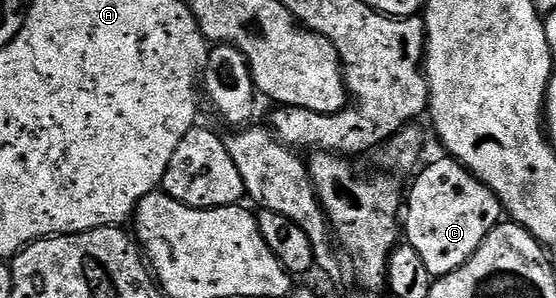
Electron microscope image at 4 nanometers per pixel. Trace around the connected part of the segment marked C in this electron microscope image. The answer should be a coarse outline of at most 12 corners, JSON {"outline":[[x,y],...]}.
{"outline":[[452,157],[412,178],[404,240],[434,279],[463,267],[503,217]]}

